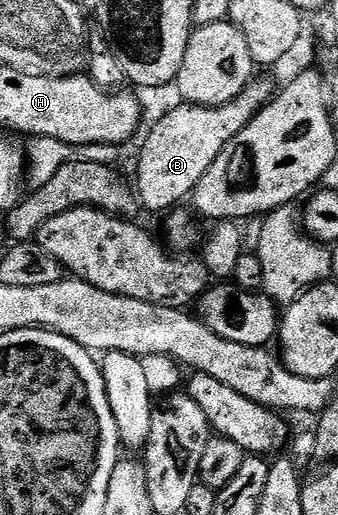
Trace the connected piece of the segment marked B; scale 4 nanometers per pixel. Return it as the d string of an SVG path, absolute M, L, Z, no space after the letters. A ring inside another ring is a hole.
M259 75L251 80L245 87L245 91L241 91L241 95L237 95L237 99L233 99L224 105L188 105L186 103L179 103L176 109L169 110L148 131L147 138L144 139L143 146L139 149L139 166L135 169L133 189L138 196L142 208L147 213L149 211L151 213L164 212L163 214L166 214L168 211L182 206L179 204L186 197L188 200L194 194L197 183L201 183L201 175L205 175L205 171L209 171L209 167L213 167L213 159L217 159L217 155L221 155L221 151L225 151L227 144L238 133L245 131L248 123L271 102L276 92L276 86L271 86L270 79Z

